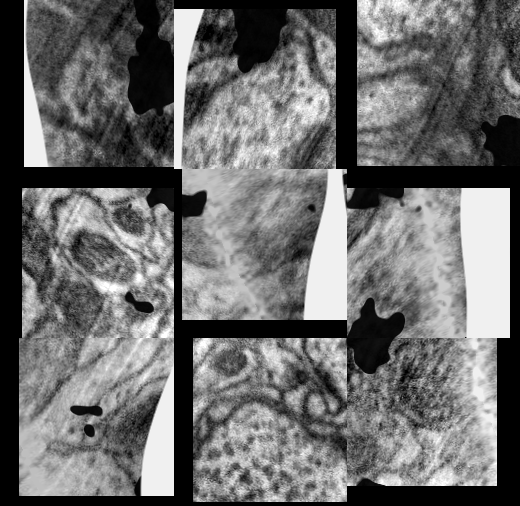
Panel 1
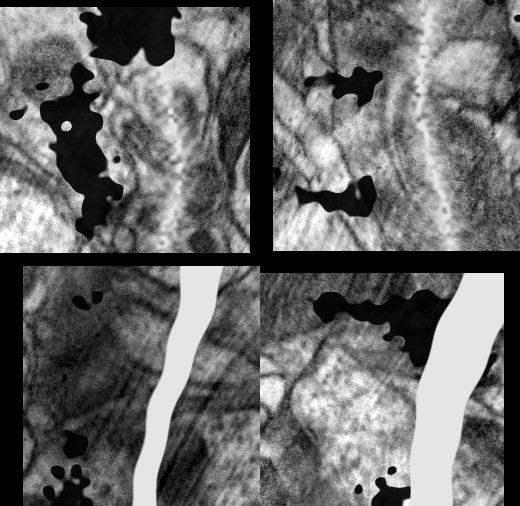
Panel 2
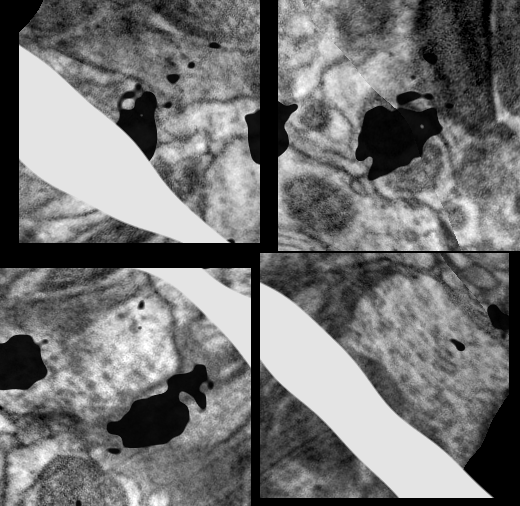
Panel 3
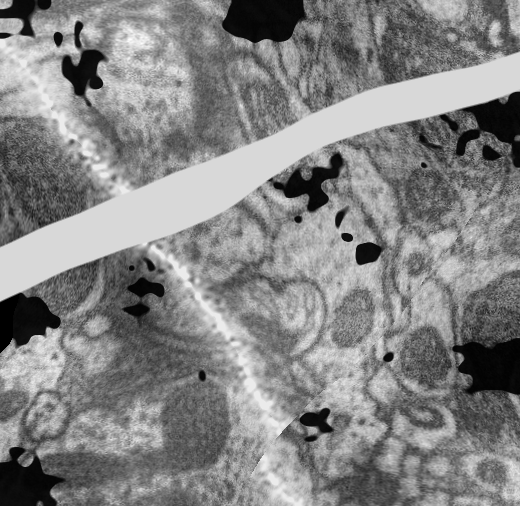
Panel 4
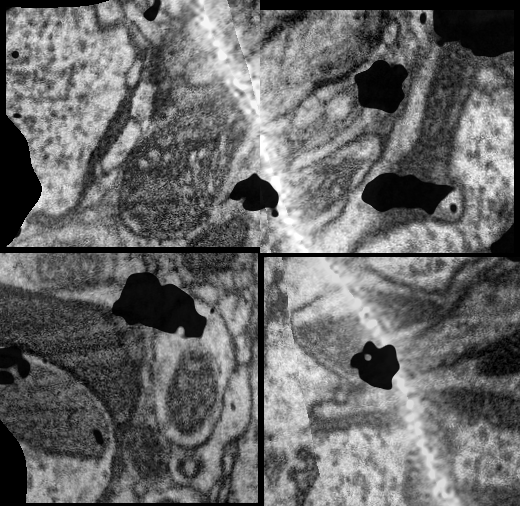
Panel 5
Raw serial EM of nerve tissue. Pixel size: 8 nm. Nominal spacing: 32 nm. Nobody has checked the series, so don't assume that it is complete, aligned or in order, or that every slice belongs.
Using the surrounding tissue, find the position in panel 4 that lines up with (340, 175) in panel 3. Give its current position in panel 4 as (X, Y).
(387, 319)

